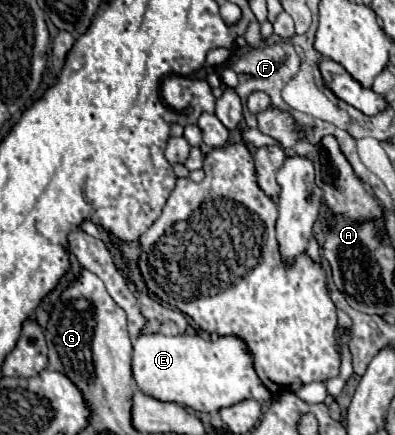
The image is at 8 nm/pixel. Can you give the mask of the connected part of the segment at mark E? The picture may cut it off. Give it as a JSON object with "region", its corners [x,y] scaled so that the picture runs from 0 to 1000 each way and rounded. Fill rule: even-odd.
{"region":[[[354,768],[339,782],[334,860],[344,841],[344,883],[354,901],[405,924],[446,924],[496,947],[552,947],[557,938],[643,915],[673,929],[684,906],[638,846],[638,818],[597,772],[567,772],[547,786],[506,772],[415,772]]]}

